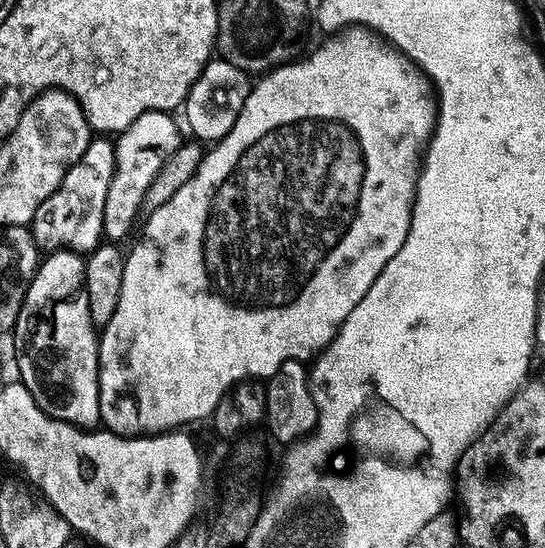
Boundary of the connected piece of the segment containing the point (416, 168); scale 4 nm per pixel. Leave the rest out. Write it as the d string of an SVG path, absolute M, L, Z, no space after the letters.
M352 24L325 38L328 39L312 55L309 53L297 61L288 63L283 68L265 73L253 85L238 120L234 120L234 128L230 128L230 132L226 132L226 136L205 153L198 172L194 172L194 176L190 180L186 180L186 184L182 184L182 188L178 188L178 192L174 192L174 196L170 196L170 200L166 200L166 204L162 204L162 208L147 215L145 222L148 223L144 226L144 235L141 236L140 243L132 251L130 249L127 251L124 260L124 275L122 276L122 296L118 300L118 308L114 308L114 316L110 316L110 324L102 327L102 333L98 338L100 347L100 422L112 433L125 436L151 436L175 431L177 428L182 428L186 422L196 422L199 418L211 419L218 400L222 400L222 396L228 393L236 383L248 379L267 380L272 374L278 372L279 366L286 360L291 358L308 360L319 355L325 346L331 344L332 337L340 329L346 316L350 316L350 312L354 312L358 300L362 300L362 296L366 296L366 292L370 292L370 284L374 284L378 272L382 272L382 268L386 268L386 264L396 255L398 248L402 248L412 219L412 204L416 200L416 188L422 171L422 155L432 141L438 119L438 98L434 93L433 83L407 54L397 49L387 38L377 34L367 25Z

